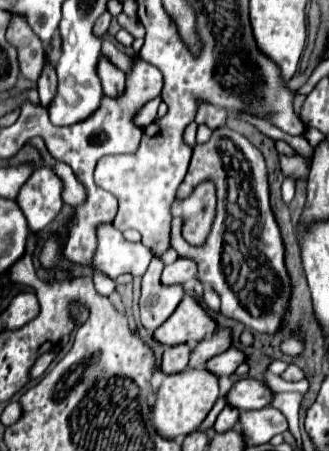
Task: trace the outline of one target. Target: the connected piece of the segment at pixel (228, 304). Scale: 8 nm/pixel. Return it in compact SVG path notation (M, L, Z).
M227 125L217 127L207 143L195 147L189 171L179 185L177 199L189 197L201 181L213 181L217 189L217 213L209 237L205 239L205 245L189 245L179 231L179 221L173 221L171 247L181 257L197 261L197 277L219 293L223 315L241 321L251 331L273 335L279 331L283 317L289 311L291 279L285 267L281 231L269 203L265 159L247 137Z

